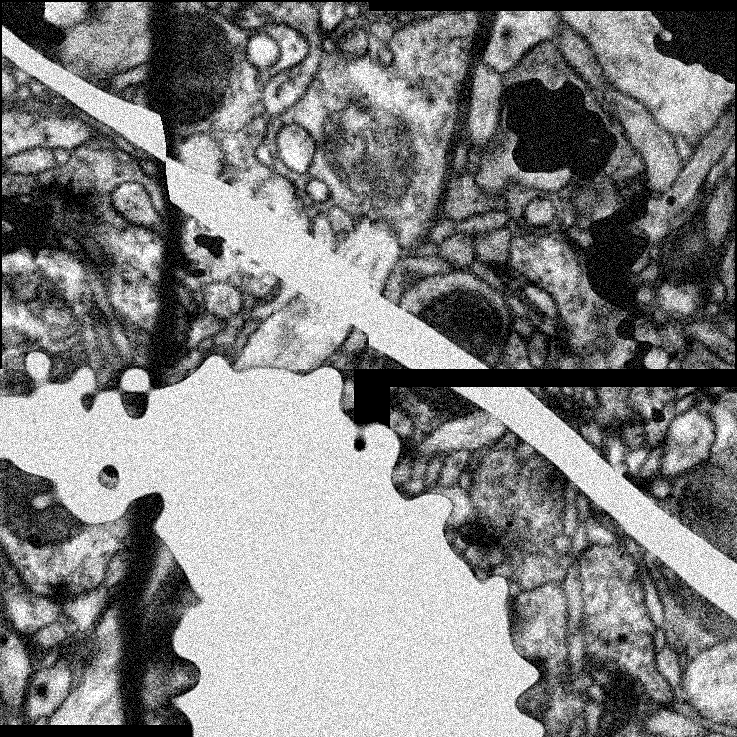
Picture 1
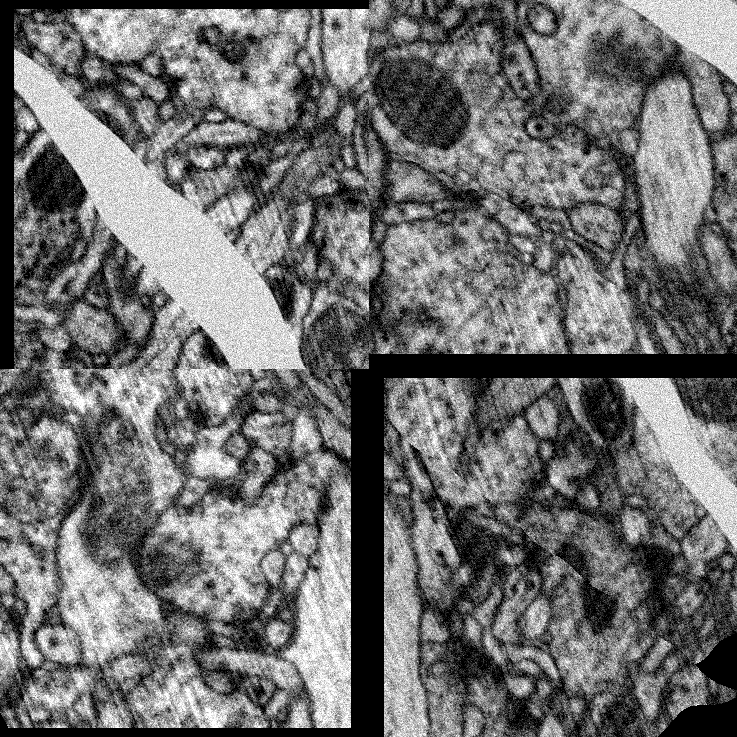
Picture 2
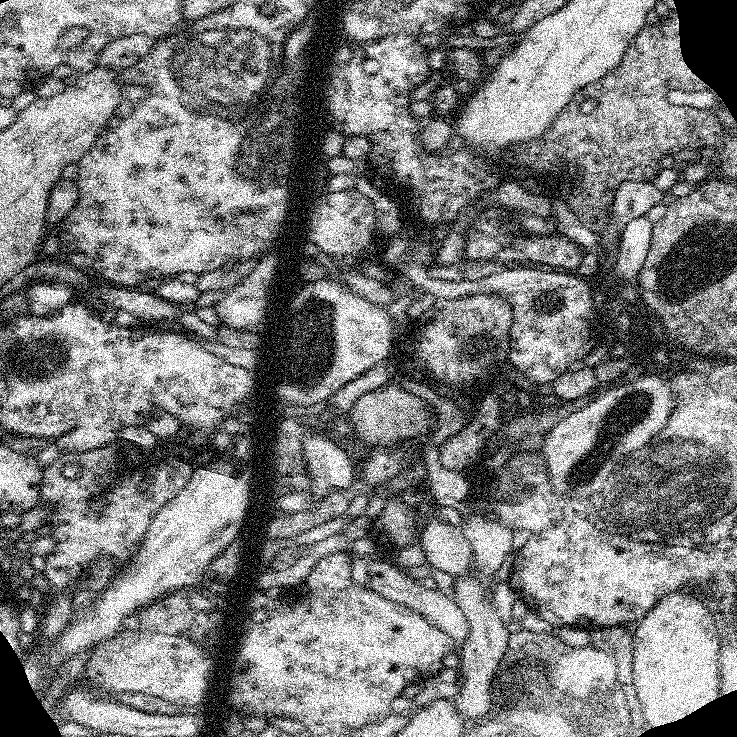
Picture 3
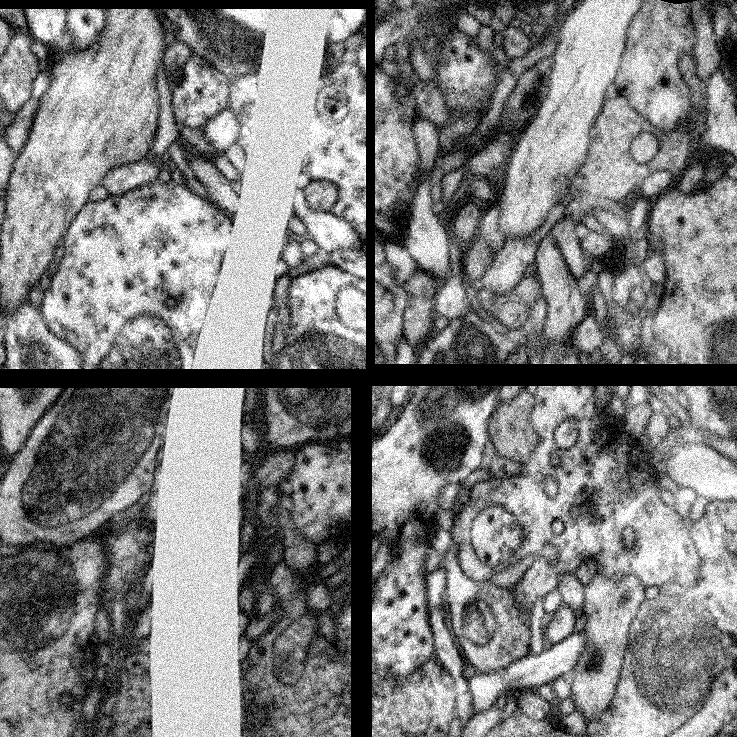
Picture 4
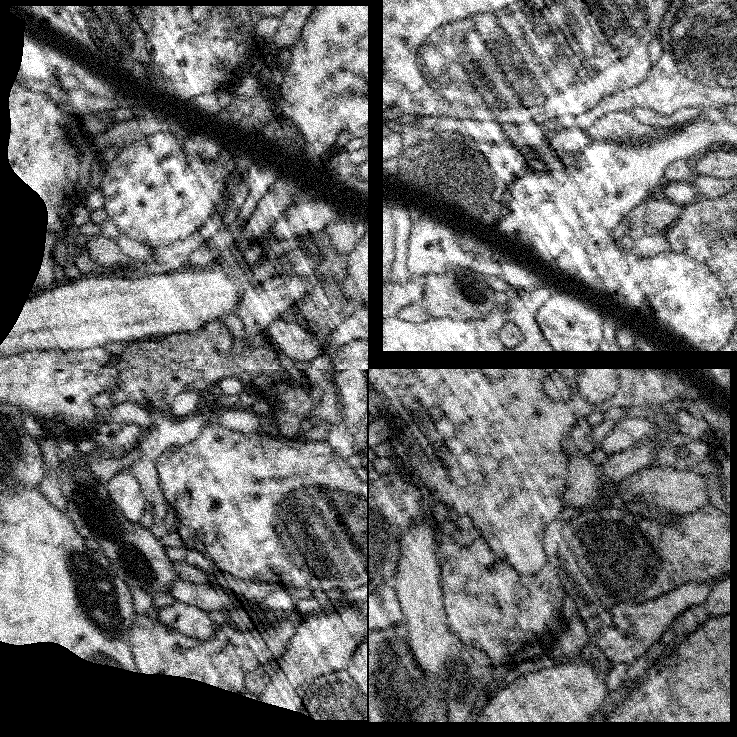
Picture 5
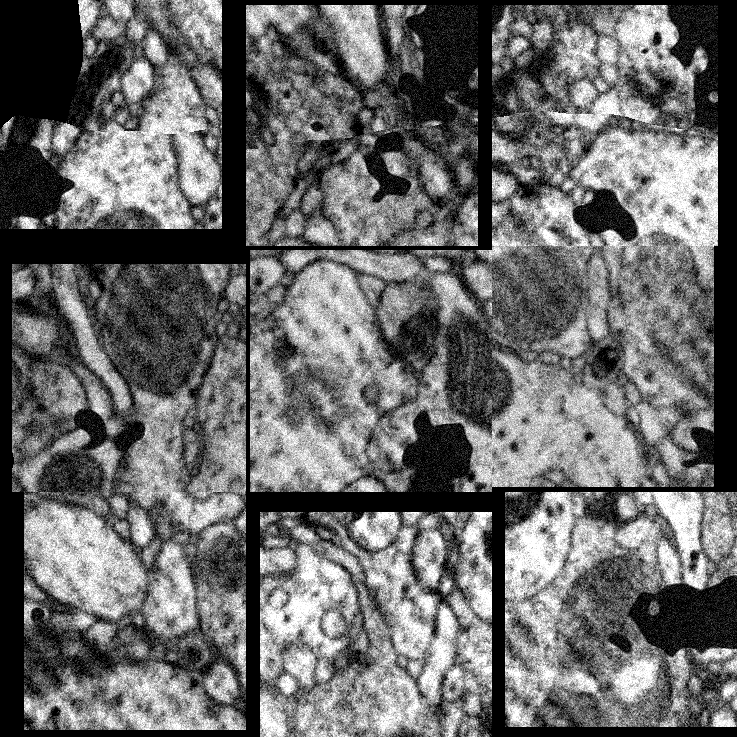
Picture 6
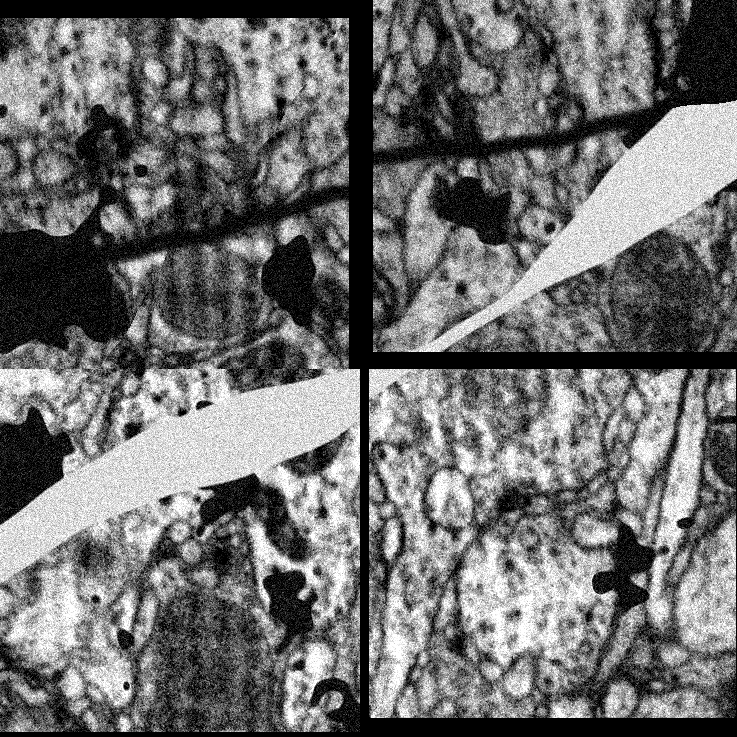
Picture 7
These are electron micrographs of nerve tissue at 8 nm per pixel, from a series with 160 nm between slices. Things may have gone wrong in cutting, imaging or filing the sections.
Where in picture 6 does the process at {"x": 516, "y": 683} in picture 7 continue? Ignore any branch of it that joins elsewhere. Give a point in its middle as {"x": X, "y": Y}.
{"x": 299, "y": 662}

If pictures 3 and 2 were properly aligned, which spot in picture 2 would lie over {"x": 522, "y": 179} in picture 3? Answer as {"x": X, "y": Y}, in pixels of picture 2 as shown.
{"x": 423, "y": 582}

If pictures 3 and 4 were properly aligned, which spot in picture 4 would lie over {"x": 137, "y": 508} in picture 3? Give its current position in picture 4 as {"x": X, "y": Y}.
{"x": 508, "y": 137}

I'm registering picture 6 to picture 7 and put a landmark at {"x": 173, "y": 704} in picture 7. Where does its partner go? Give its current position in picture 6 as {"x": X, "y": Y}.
{"x": 650, "y": 663}

